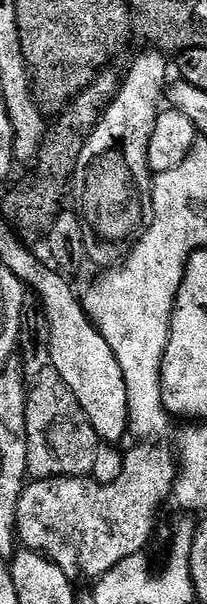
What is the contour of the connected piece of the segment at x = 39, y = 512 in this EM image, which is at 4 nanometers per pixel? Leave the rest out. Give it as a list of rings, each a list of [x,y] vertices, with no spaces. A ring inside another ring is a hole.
[[[141,445],[145,446],[137,446],[126,454],[119,474],[103,485],[89,476],[38,478],[30,481],[21,493],[17,509],[17,537],[20,545],[51,559],[73,580],[81,577],[99,579],[108,570],[118,566],[124,558],[142,553],[153,532],[153,522],[159,506],[174,493],[179,466],[174,453],[172,456],[167,449],[161,447],[164,445]]]

